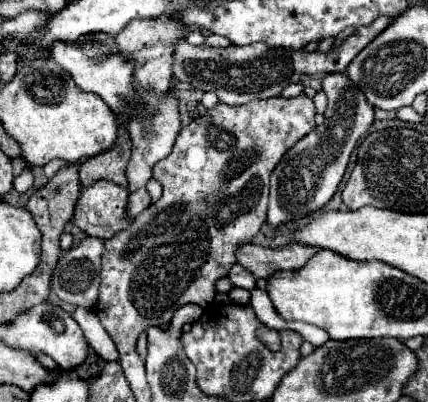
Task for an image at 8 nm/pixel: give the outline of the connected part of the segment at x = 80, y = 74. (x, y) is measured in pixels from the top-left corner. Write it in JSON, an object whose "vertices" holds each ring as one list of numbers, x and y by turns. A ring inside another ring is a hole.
{"vertices":[[86,34,74,44,56,42,50,56,58,62,64,70,68,70,78,84,78,88,86,92,98,94,118,118,126,118,126,130,132,140,132,158,126,170,128,176,128,190,134,192,144,186,152,178,152,166,166,158,172,152,180,126,180,112,178,112,178,98,174,92,164,92,160,96,154,90,136,90,134,86,134,60,124,58,110,34],[148,98,158,98,158,106,146,106]]}

